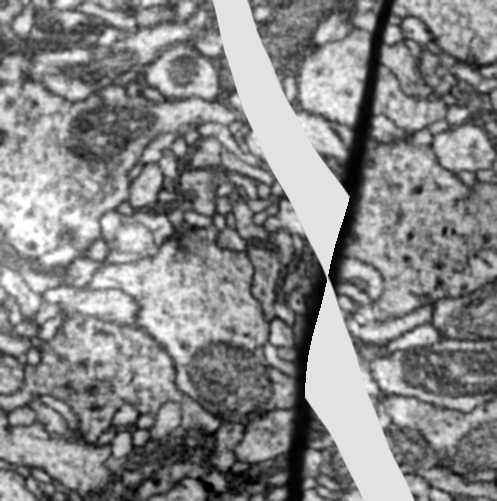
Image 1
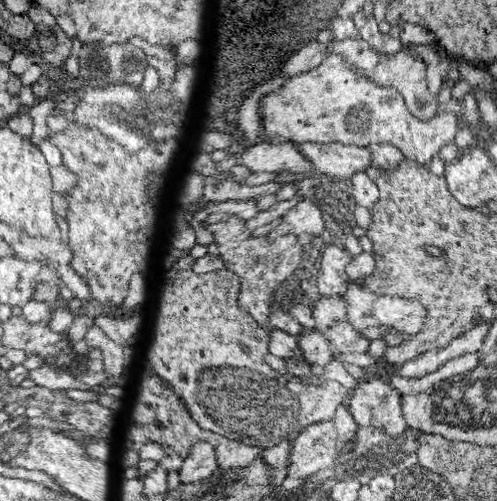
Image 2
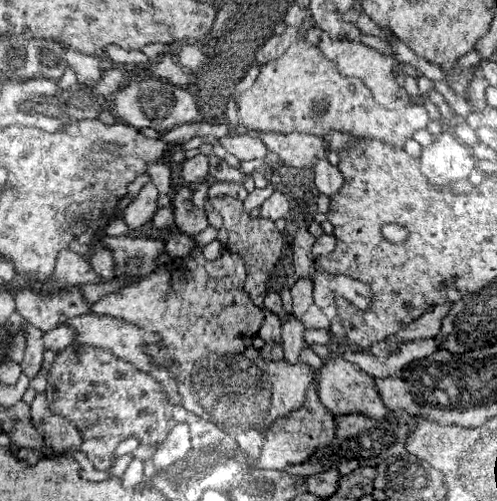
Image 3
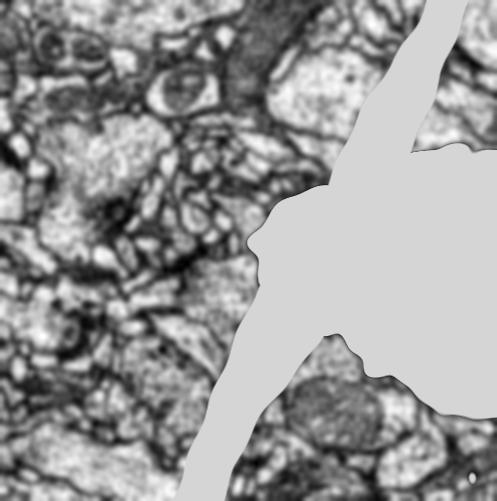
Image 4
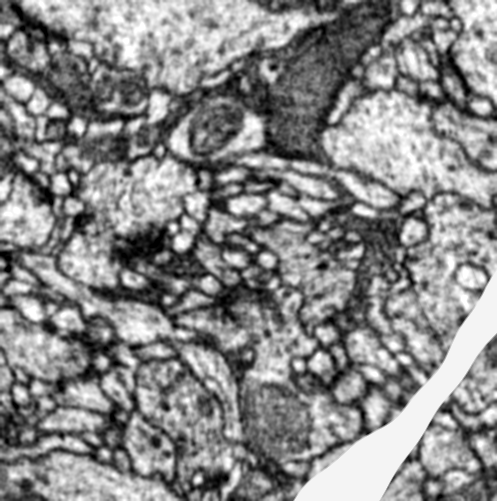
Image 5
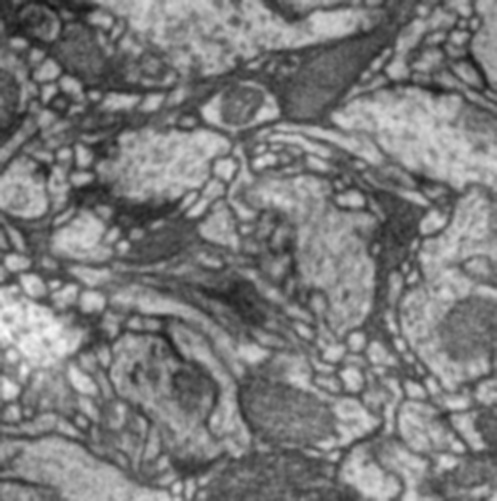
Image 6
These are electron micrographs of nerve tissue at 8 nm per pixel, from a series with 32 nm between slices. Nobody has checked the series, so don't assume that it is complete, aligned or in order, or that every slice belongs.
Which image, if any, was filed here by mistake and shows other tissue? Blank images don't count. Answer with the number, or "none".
none

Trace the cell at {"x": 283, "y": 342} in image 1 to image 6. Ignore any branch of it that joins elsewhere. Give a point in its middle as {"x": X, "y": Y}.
{"x": 354, "y": 380}

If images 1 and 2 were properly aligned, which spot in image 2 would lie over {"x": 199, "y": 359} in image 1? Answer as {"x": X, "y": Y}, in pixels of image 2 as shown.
{"x": 204, "y": 389}

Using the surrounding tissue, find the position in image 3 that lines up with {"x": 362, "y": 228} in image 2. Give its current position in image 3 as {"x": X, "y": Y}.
{"x": 325, "y": 212}

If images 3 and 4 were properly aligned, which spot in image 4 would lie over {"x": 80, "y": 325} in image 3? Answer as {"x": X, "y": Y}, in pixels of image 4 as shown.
{"x": 146, "y": 316}

